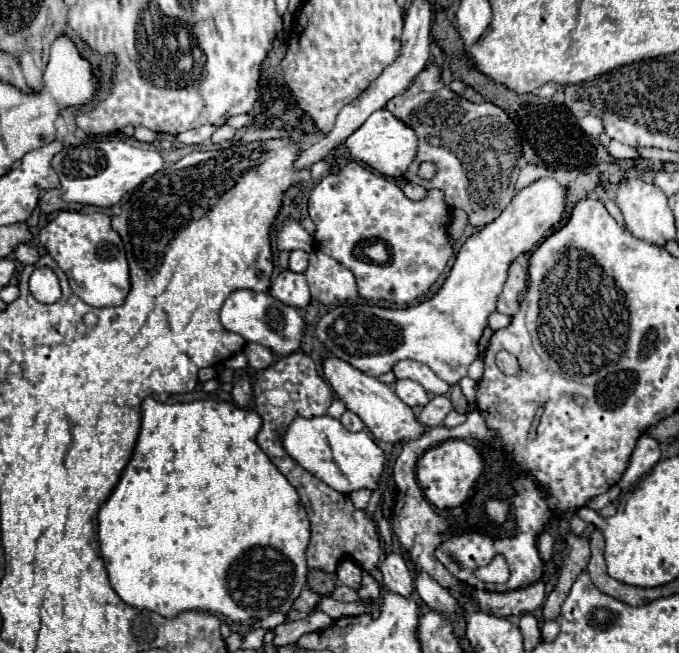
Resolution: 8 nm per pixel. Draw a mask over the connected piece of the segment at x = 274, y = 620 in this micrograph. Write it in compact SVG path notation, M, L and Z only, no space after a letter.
M271 614L271 616L267 616L267 618L255 620L255 622L253 622L253 628L275 628L275 626L279 626L283 620L285 620L285 614Z

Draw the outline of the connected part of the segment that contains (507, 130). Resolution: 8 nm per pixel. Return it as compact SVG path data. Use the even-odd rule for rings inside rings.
M427 66L421 74L415 76L413 84L401 96L395 96L387 102L385 110L393 112L393 116L417 132L417 156L405 172L409 182L427 190L443 190L445 202L451 208L465 210L469 214L469 224L473 226L485 226L493 222L507 208L515 196L515 180L519 168L527 162L521 152L517 126L511 122L503 108L495 106L493 102L473 104L465 100L443 84L441 68ZM481 116L485 116L485 122L471 122ZM425 160L437 162L439 168L437 176L431 180L421 180L417 176L417 168Z

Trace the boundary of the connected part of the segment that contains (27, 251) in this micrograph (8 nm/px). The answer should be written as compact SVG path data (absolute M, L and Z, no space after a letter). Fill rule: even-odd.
M19 244L15 250L15 256L21 264L35 264L39 260L39 252L29 244Z

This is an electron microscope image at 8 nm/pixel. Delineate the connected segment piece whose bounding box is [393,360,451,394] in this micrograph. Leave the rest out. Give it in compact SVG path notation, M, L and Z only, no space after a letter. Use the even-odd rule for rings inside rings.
M403 360L399 364L395 364L393 368L397 378L409 378L419 382L429 394L447 394L449 392L449 384L445 380L441 380L429 366L421 364L421 362L413 362L413 360Z

